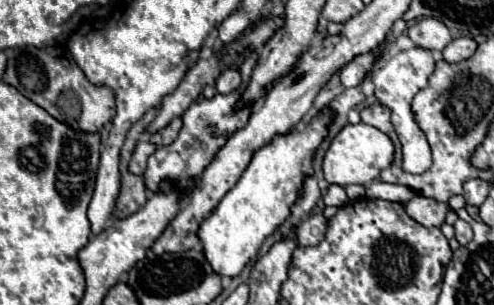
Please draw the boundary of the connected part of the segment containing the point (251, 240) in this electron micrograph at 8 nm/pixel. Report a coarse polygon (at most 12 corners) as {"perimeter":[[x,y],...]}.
{"perimeter":[[331,114],[259,148],[199,224],[235,278],[285,222]]}

